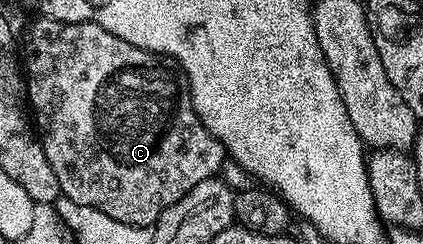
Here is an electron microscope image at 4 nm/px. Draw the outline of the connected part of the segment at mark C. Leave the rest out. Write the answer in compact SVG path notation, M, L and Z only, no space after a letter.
M40 17L32 25L32 30L28 33L28 69L26 65L26 96L31 112L34 114L34 125L38 130L40 144L46 151L46 159L50 159L50 167L54 167L54 175L58 175L58 183L63 196L74 199L74 203L82 203L86 207L94 207L98 211L102 211L106 215L110 215L110 219L118 219L118 223L126 223L127 225L143 225L145 227L155 226L156 220L162 215L162 211L166 211L174 203L178 203L178 199L182 199L194 187L198 187L198 183L202 183L206 179L217 176L220 172L221 165L226 160L224 145L220 140L209 131L200 121L200 116L194 111L192 106L192 93L188 89L188 79L184 75L184 70L180 68L177 62L173 61L167 55L161 55L159 52L151 53L142 47L134 47L131 41L126 39L118 39L116 33L111 33L102 28L98 23L94 23L90 19L82 21L61 21L55 17Z

